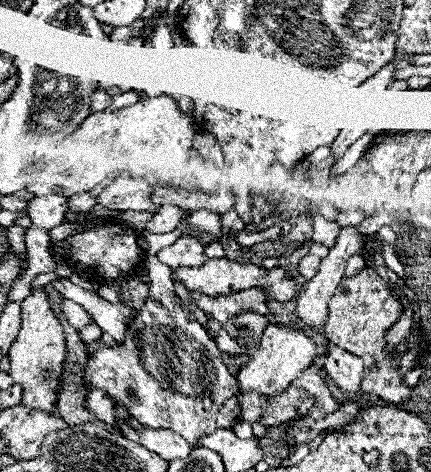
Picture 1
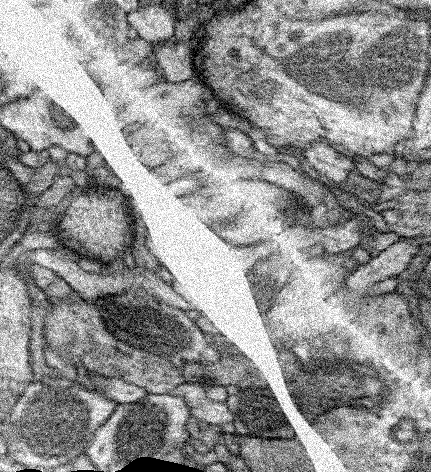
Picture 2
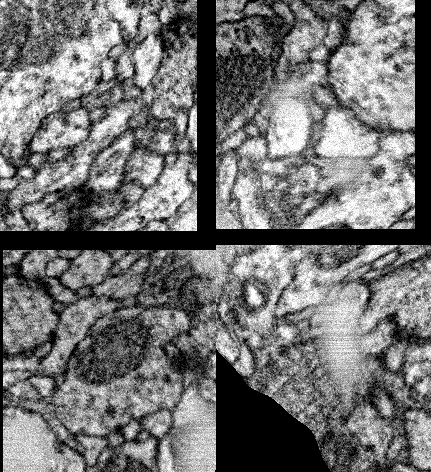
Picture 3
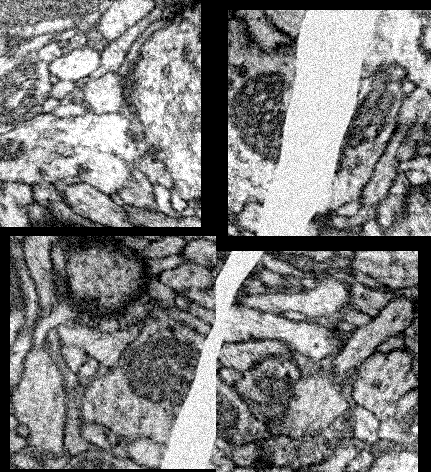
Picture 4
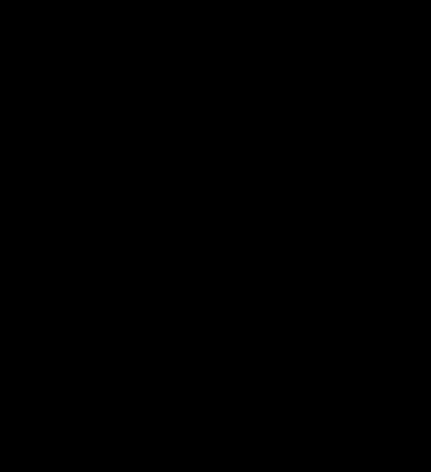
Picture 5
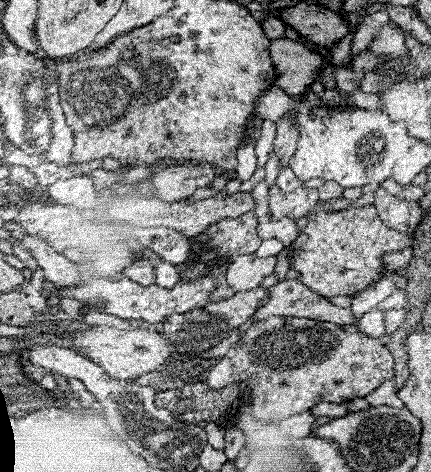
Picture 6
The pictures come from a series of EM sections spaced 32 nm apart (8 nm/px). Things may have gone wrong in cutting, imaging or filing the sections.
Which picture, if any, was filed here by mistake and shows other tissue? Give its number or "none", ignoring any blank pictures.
none

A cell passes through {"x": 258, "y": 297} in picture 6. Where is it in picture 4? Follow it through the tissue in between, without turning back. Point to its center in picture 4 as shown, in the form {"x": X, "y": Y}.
{"x": 238, "y": 357}

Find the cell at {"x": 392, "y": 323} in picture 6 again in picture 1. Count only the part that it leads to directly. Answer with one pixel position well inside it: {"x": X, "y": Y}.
{"x": 74, "y": 314}

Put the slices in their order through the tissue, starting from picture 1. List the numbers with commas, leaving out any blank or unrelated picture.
1, 4, 2, 3, 6

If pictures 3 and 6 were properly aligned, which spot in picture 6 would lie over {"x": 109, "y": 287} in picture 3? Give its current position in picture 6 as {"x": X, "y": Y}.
{"x": 246, "y": 299}

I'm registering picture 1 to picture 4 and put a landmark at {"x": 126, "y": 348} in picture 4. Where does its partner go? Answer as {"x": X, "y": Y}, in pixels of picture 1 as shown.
{"x": 130, "y": 322}

